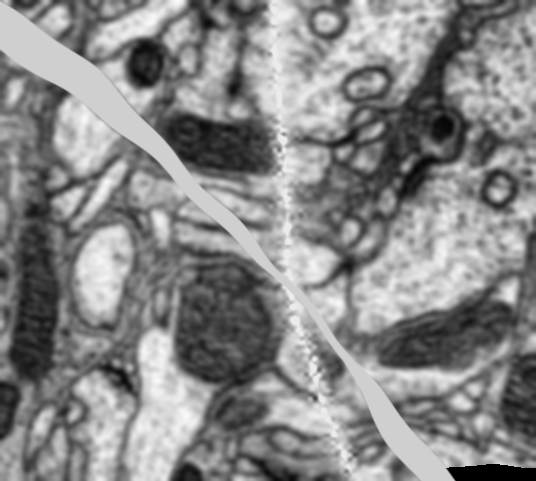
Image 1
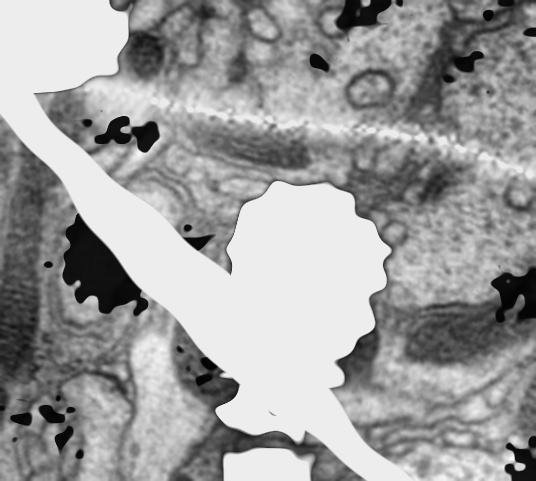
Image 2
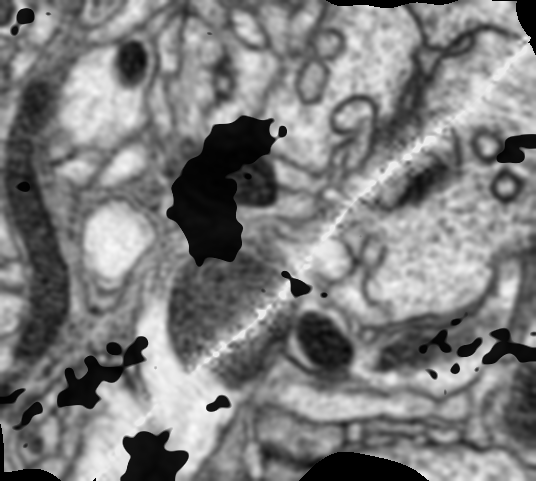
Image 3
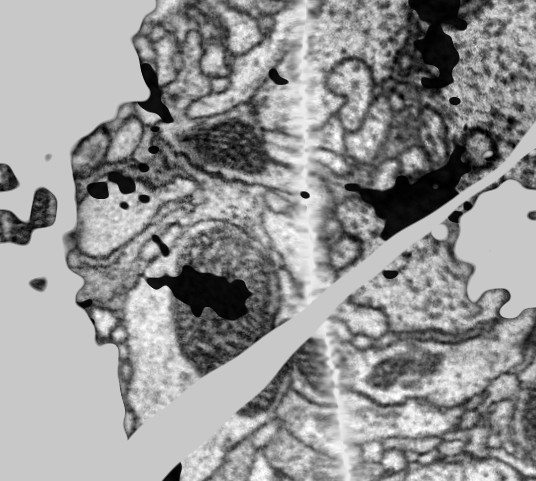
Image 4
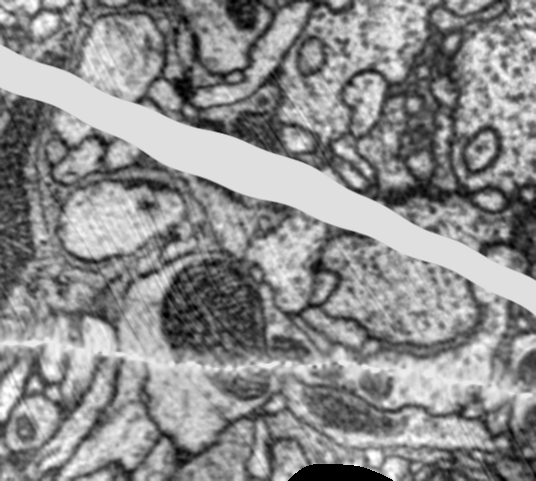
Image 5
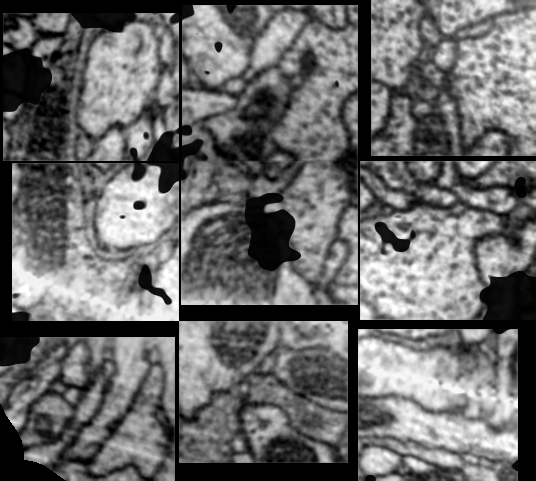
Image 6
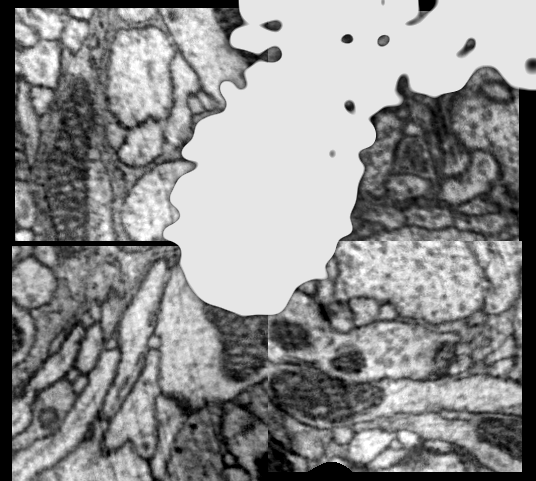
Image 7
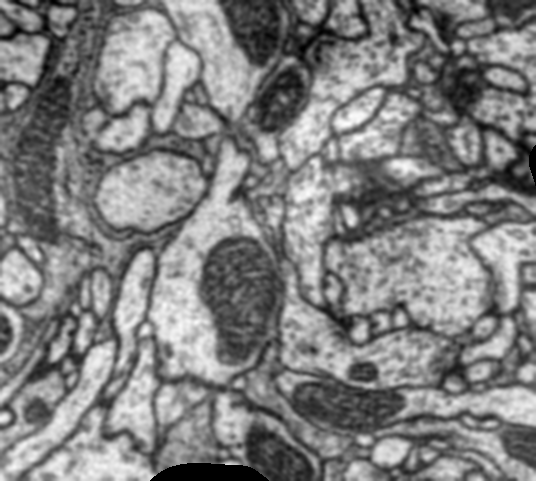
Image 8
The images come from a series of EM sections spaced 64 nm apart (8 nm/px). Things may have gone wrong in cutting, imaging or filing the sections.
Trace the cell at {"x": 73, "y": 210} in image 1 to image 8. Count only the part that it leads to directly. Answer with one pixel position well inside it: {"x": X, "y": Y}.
{"x": 122, "y": 134}

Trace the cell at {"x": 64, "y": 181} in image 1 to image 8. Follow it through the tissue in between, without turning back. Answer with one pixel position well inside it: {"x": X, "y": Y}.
{"x": 95, "y": 120}

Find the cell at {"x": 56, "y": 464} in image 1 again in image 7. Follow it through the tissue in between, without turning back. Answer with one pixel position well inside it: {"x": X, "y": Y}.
{"x": 49, "y": 408}

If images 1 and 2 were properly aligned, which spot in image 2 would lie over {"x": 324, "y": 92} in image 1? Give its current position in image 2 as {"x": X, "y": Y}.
{"x": 330, "y": 96}

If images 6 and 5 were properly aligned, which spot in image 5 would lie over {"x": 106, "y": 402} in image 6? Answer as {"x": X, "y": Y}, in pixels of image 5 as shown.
{"x": 90, "y": 394}

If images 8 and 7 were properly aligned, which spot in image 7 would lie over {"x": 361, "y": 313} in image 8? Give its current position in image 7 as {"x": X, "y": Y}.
{"x": 349, "y": 296}

